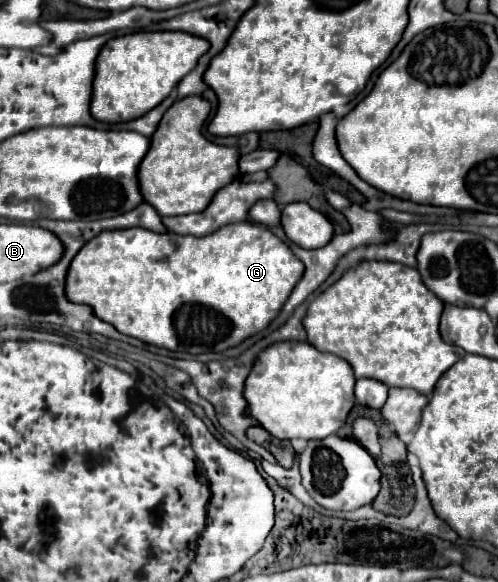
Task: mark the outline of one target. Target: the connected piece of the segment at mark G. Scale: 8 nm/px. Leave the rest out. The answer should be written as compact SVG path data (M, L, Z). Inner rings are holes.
M227 224L227 228L201 238L123 228L101 232L79 250L67 272L65 292L67 300L91 306L95 316L115 326L121 334L167 350L203 354L223 352L267 328L301 274L303 264L299 264L299 258L269 228L259 224Z

